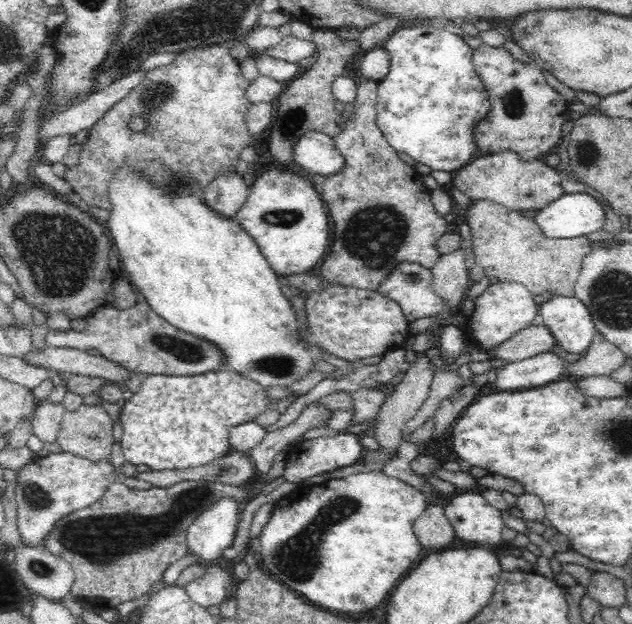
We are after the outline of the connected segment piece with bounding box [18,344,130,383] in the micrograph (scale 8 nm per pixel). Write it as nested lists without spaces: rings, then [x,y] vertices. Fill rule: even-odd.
[[[46,344],[42,350],[30,346],[30,350],[20,352],[18,357],[29,365],[43,369],[54,369],[62,374],[95,374],[108,382],[125,382],[130,372],[110,362],[102,355],[88,354],[87,351],[71,346]]]

